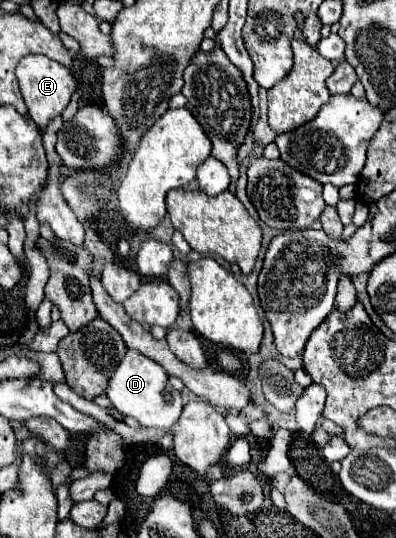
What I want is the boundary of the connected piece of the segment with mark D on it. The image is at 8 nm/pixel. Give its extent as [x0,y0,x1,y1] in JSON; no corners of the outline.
[106,350,182,428]

